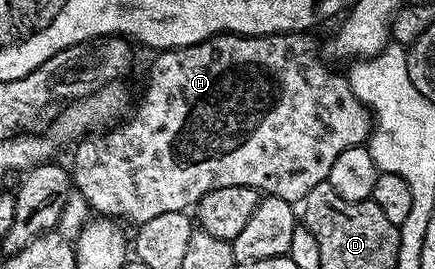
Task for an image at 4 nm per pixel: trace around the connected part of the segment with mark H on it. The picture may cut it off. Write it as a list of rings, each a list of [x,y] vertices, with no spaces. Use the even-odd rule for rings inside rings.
[[[306,32],[292,34],[218,34],[200,44],[183,46],[181,50],[163,50],[155,53],[146,87],[138,98],[138,107],[121,124],[114,124],[105,131],[103,138],[85,137],[74,150],[72,165],[72,186],[84,196],[87,207],[95,215],[121,220],[123,223],[141,224],[160,216],[164,212],[186,212],[197,207],[198,202],[208,192],[216,188],[251,186],[263,195],[273,196],[291,204],[301,203],[303,198],[316,188],[316,184],[327,181],[332,172],[332,164],[340,152],[347,148],[361,146],[370,137],[372,114],[352,92],[349,77],[333,74],[318,59],[318,46]]]

